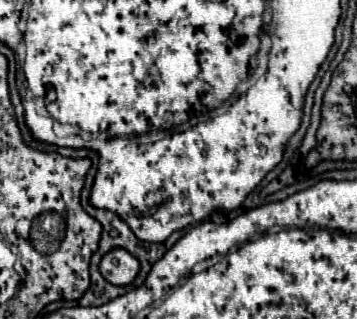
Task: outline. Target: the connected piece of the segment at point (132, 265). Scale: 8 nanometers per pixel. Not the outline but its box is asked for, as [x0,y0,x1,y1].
[100,248,140,286]

